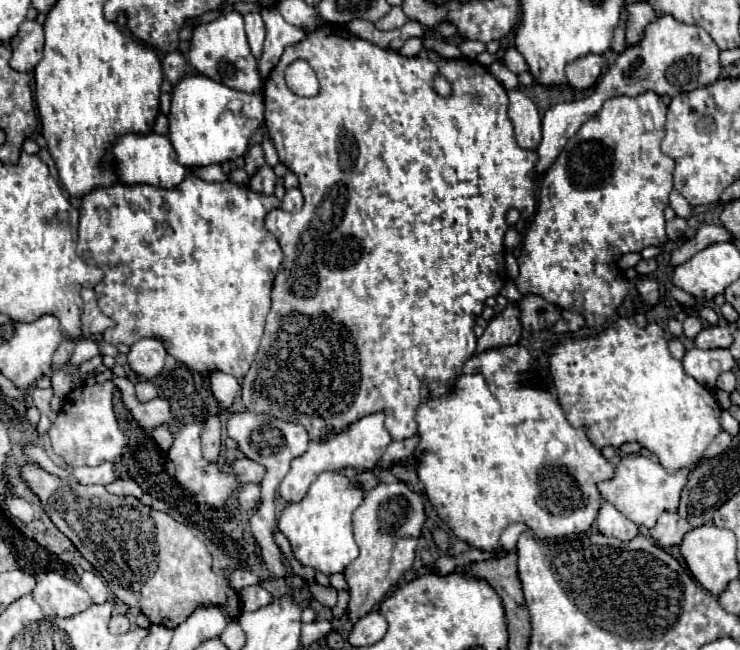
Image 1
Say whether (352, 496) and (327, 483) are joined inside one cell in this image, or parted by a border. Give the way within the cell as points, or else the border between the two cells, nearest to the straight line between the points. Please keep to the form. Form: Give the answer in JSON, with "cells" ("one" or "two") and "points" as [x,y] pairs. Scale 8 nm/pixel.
{"cells":"one","points":[[342,506]]}

